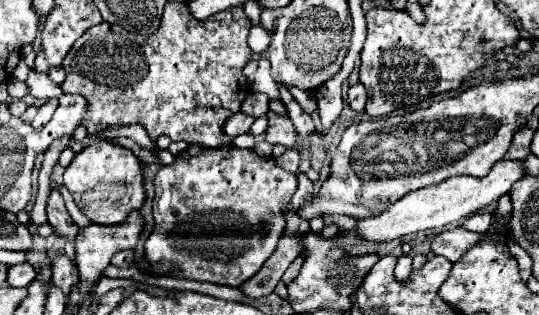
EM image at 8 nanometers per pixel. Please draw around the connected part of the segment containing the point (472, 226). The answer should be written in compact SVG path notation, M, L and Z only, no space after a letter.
M478 212L474 216L470 216L468 220L464 220L464 228L468 230L474 230L474 232L486 232L492 224L492 214L486 214L486 212Z

